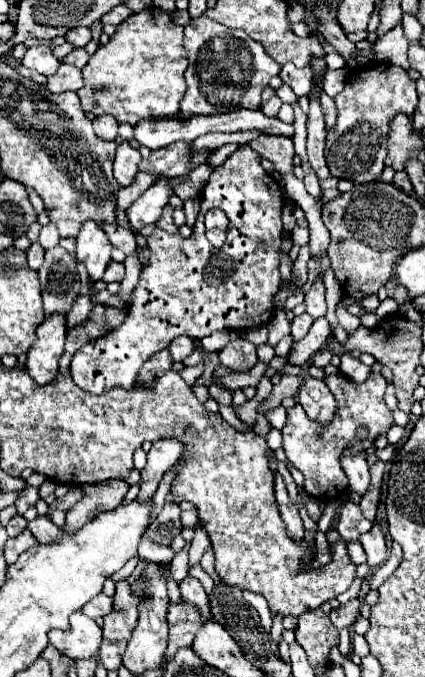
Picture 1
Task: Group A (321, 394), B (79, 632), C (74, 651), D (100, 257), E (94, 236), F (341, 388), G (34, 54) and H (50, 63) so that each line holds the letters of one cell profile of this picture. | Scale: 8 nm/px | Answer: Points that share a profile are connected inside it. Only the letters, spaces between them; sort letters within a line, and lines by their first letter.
A
B C
D E
F
G H

